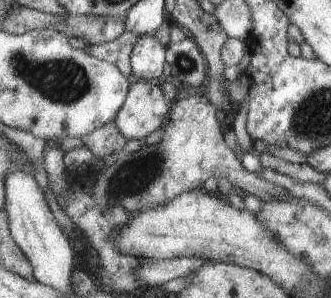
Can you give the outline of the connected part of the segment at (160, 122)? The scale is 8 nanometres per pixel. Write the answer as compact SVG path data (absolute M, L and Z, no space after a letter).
M134 79L128 99L114 122L128 139L144 140L160 129L165 129L172 106L165 99L160 85L153 85L144 79Z

